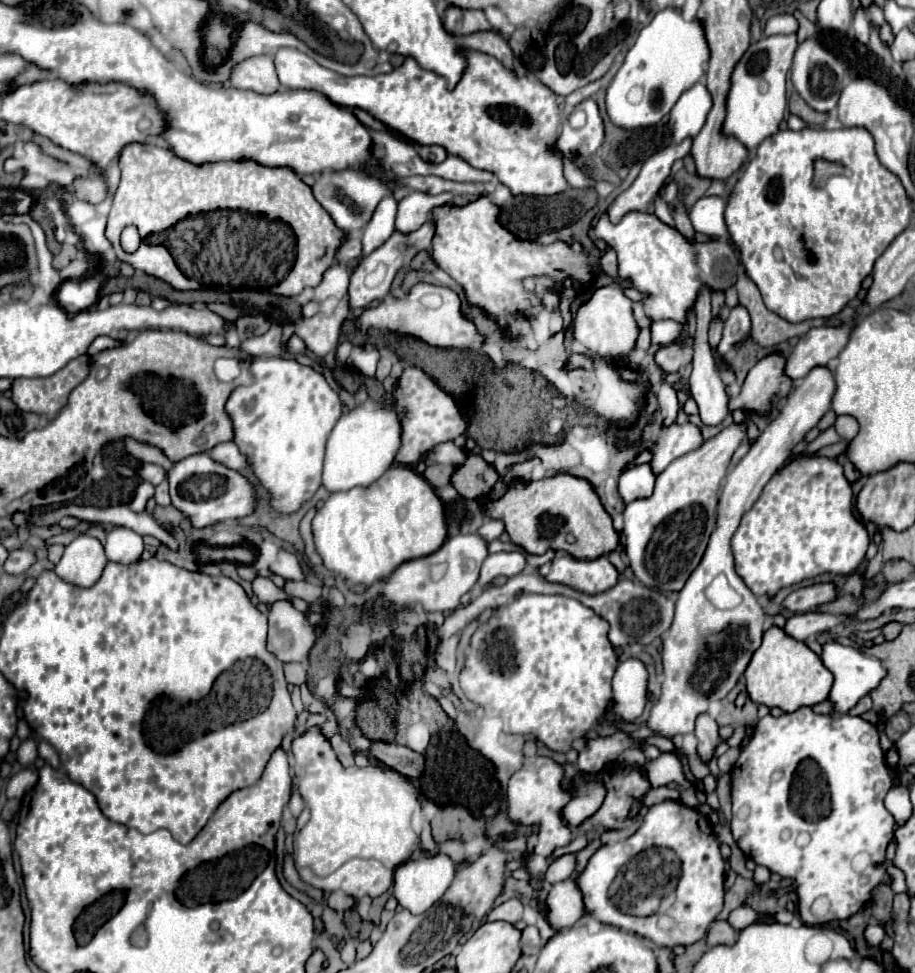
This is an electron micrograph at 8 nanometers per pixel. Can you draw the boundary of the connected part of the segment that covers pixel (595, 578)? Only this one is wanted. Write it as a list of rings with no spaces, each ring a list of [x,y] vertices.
[[[557,556],[551,562],[539,568],[539,574],[549,582],[569,584],[575,590],[583,590],[587,594],[599,594],[609,590],[619,580],[619,572],[609,562],[607,556],[599,556],[595,560],[579,560],[575,556]]]

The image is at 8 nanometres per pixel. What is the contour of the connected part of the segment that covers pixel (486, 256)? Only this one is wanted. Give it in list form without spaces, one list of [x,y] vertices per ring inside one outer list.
[[[481,196],[465,206],[441,206],[433,210],[433,220],[437,226],[433,238],[433,260],[465,288],[471,304],[485,308],[493,320],[505,326],[507,316],[515,312],[525,312],[533,318],[533,314],[539,314],[541,310],[531,306],[533,294],[523,288],[525,276],[549,274],[559,286],[565,278],[573,278],[575,288],[589,286],[593,274],[581,250],[573,250],[565,242],[543,246],[539,242],[517,240],[497,222],[497,214],[499,208],[489,200],[489,196]]]

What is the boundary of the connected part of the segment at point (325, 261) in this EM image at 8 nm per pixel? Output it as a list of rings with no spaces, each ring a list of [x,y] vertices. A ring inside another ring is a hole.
[[[127,144],[119,156],[121,182],[113,196],[113,208],[107,222],[107,240],[113,244],[115,254],[121,262],[131,264],[135,270],[143,270],[155,278],[165,280],[175,290],[198,290],[201,285],[183,276],[175,260],[165,246],[141,244],[133,254],[125,254],[119,244],[119,234],[125,226],[135,224],[143,238],[153,232],[163,232],[189,214],[229,208],[229,210],[247,210],[251,214],[275,216],[289,224],[297,240],[297,264],[289,276],[273,288],[281,296],[297,296],[305,288],[313,288],[321,282],[323,272],[333,264],[335,250],[343,242],[343,232],[331,222],[331,216],[315,202],[311,188],[291,170],[291,168],[267,168],[251,160],[229,160],[213,164],[191,164],[177,158],[167,148],[157,148],[149,144]]]

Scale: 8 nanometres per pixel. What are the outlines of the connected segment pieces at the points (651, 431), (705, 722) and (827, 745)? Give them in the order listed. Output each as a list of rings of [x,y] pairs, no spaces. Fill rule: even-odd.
[[[659,412],[649,420],[641,430],[643,448],[653,454],[651,470],[653,474],[661,474],[675,458],[699,448],[703,444],[703,434],[699,426],[685,422],[685,424],[669,424],[663,426],[663,418]]]
[[[701,714],[695,722],[695,736],[697,736],[697,752],[701,760],[707,762],[713,756],[717,744],[721,742],[717,734],[717,722],[709,714]]]
[[[809,706],[783,712],[781,716],[767,714],[753,724],[753,734],[743,742],[741,754],[731,770],[731,832],[747,858],[753,858],[759,866],[779,876],[795,880],[799,916],[805,924],[817,926],[831,920],[845,920],[869,902],[871,890],[877,884],[889,882],[881,864],[885,862],[885,850],[895,832],[895,818],[883,806],[883,798],[891,786],[893,780],[885,766],[879,730],[861,716],[843,714],[831,718],[815,714]],[[861,856],[867,856],[867,866],[861,866]],[[819,898],[829,902],[825,914],[813,910]]]

